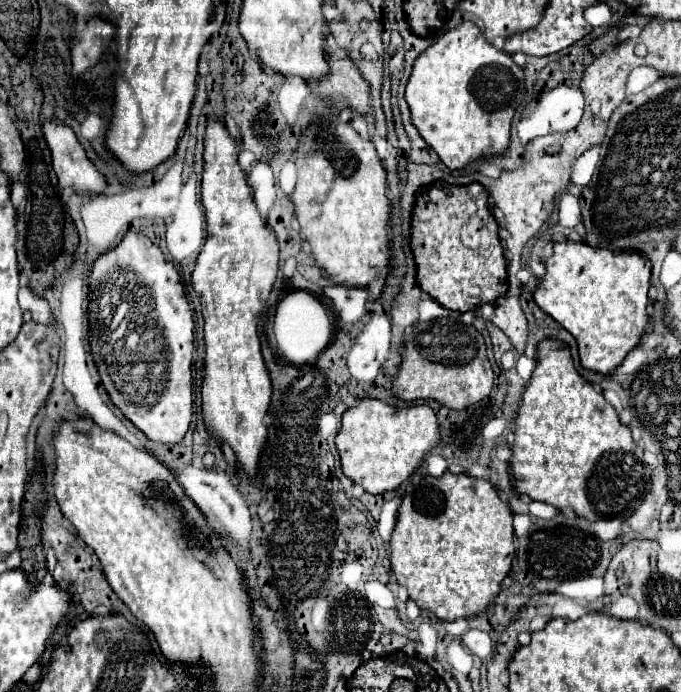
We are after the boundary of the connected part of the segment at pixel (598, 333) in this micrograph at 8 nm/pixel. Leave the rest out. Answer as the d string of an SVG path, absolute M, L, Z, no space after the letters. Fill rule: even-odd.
M564 241L554 243L554 253L544 265L546 273L532 293L536 305L574 335L584 369L608 375L644 335L650 261L640 253L616 253L606 247Z

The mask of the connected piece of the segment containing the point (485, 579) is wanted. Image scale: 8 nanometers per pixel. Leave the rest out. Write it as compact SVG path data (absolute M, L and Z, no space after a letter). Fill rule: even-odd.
M446 471L442 477L422 477L422 481L418 485L414 485L412 491L406 491L406 495L402 497L402 503L398 507L398 515L396 515L396 527L392 531L390 537L390 567L398 579L398 585L408 589L408 597L412 601L418 603L420 609L426 609L430 613L434 613L440 621L454 621L460 617L470 617L470 615L478 615L484 613L488 609L488 605L496 599L496 595L500 593L500 583L506 579L506 575L510 573L512 567L512 559L514 559L514 529L512 529L512 511L510 507L498 497L498 491L494 489L494 485L486 479L474 479L470 475L454 475L450 471Z

